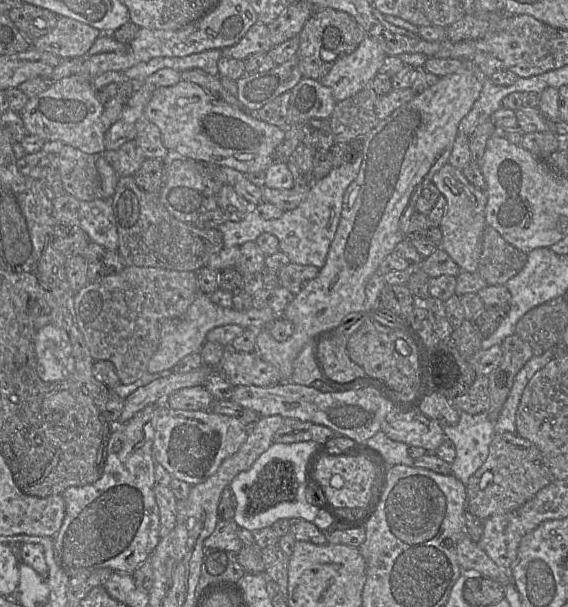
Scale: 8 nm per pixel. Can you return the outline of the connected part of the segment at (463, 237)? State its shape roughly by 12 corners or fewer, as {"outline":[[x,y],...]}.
{"outline":[[448,162],[434,174],[447,202],[443,249],[461,271],[477,272],[486,191]]}

